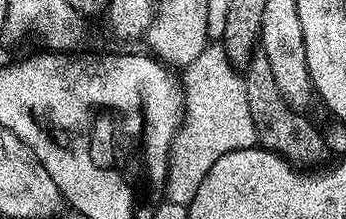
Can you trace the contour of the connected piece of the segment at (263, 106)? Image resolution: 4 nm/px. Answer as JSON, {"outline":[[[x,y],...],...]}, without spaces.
{"outline":[[[260,51],[254,53],[248,65],[244,66],[243,76],[247,104],[251,106],[251,119],[255,122],[257,145],[262,149],[278,153],[284,161],[305,171],[324,166],[329,149],[325,146],[320,131],[305,118],[306,114],[302,110],[291,108],[287,99],[283,99],[283,94],[275,84],[275,75],[272,74],[271,66],[267,63],[264,54]]]}

